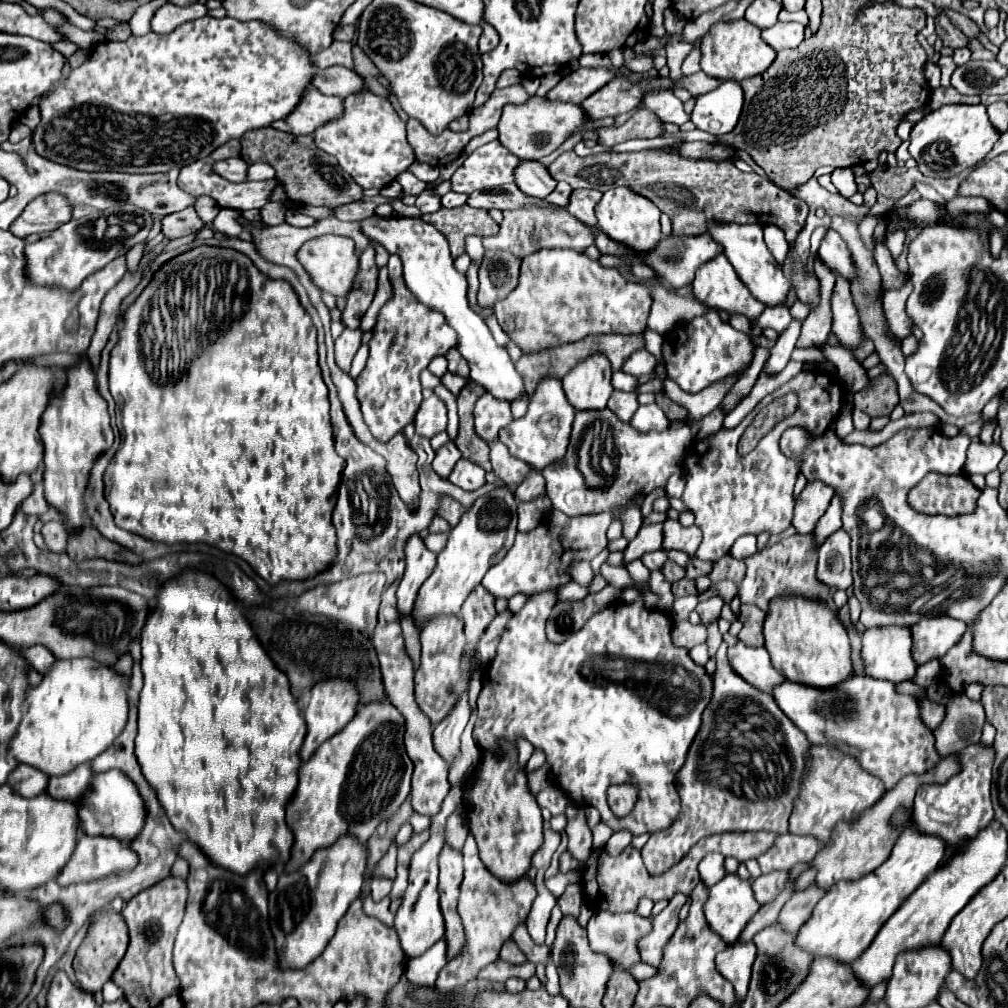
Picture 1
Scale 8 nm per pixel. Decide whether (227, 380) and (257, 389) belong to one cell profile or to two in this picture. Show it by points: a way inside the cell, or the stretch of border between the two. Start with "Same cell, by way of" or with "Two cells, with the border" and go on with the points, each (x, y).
Same cell, by way of (242, 386)

